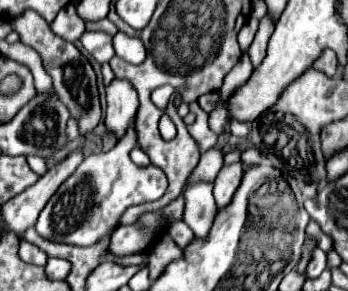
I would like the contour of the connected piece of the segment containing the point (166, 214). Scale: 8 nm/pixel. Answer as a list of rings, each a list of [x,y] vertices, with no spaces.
[[[183,195],[175,199],[165,209],[145,213],[133,225],[121,225],[115,229],[111,237],[109,251],[115,255],[129,255],[129,253],[145,253],[145,249],[153,241],[153,231],[157,227],[167,227],[173,221],[179,221],[183,215]]]

